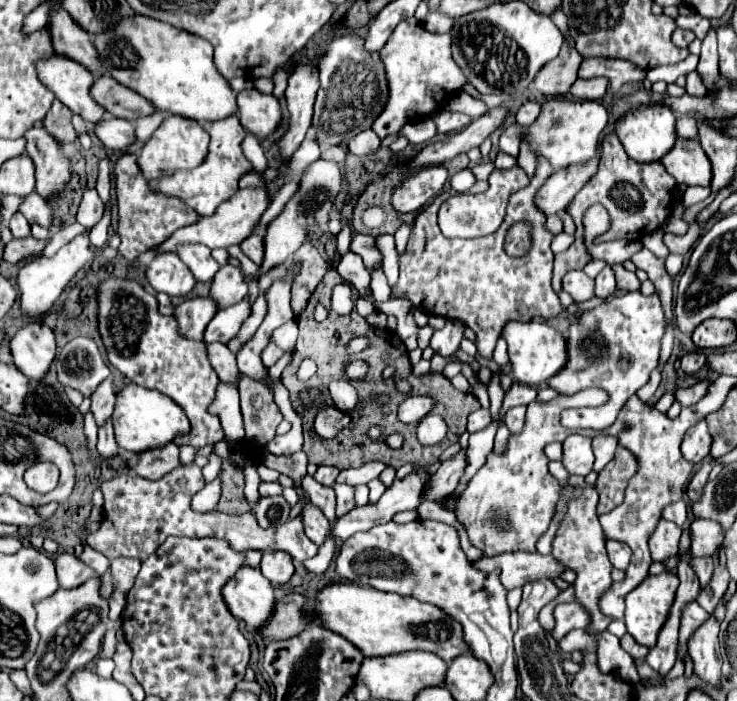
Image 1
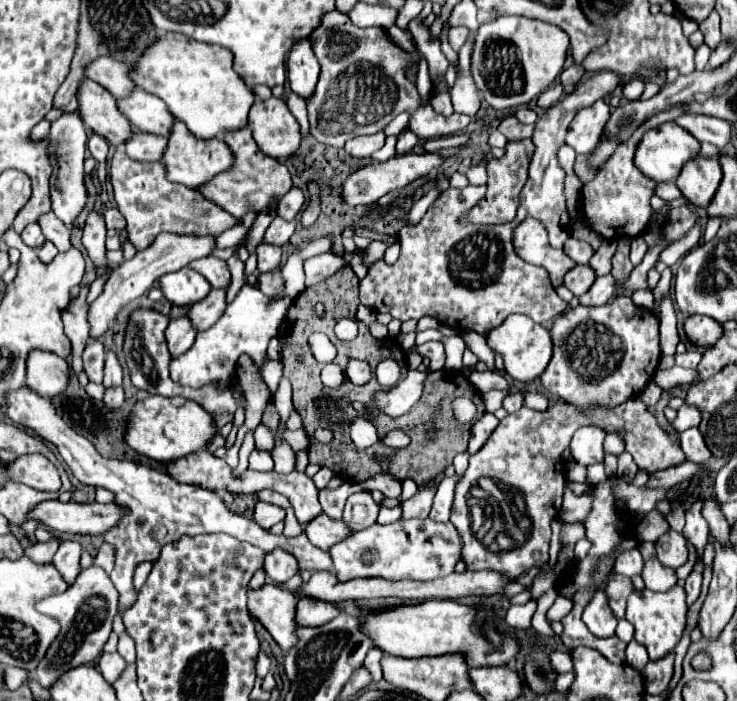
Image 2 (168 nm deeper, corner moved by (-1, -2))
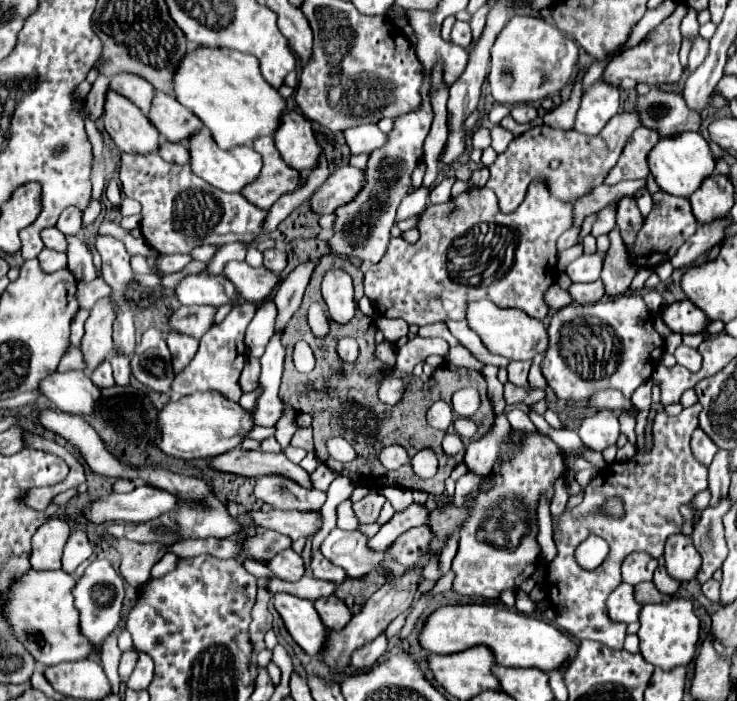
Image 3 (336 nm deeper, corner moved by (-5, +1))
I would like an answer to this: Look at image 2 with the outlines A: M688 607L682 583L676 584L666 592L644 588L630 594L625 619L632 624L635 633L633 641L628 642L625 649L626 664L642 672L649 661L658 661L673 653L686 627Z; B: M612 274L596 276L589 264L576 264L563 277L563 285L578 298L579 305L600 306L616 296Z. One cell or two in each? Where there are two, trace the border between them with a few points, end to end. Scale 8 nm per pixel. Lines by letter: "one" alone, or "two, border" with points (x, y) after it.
A: two, border (633, 640), (639, 642), (645, 648), (649, 660)
B: two, border (596, 276), (591, 285), (579, 298)

